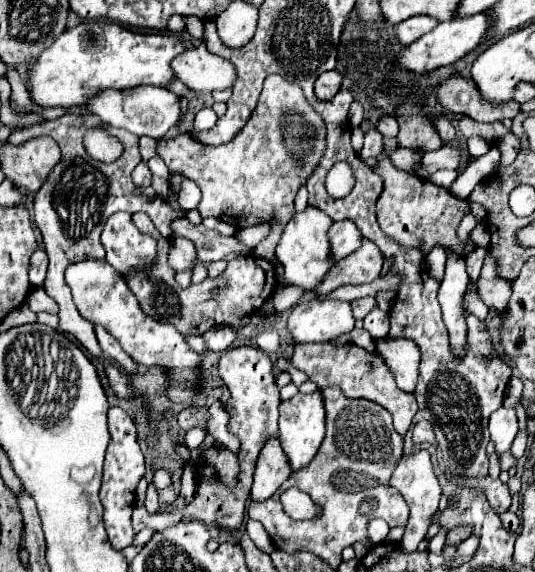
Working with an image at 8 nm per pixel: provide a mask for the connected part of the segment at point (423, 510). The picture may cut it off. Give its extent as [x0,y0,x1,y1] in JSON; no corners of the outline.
[390,452,442,552]

